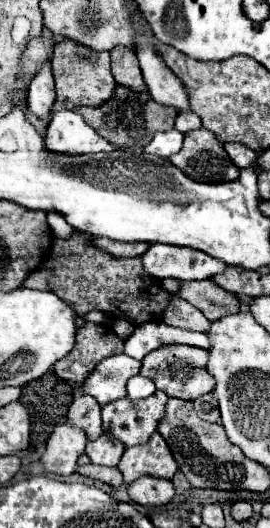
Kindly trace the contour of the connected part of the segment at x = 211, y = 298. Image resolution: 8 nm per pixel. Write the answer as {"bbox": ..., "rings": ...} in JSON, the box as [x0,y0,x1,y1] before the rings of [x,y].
{"bbox":[178,279,240,321],"rings":[[[210,279],[204,281],[180,281],[178,297],[190,301],[196,309],[204,313],[206,319],[216,321],[228,313],[238,313],[240,305],[236,297],[224,289],[220,289]]]}

